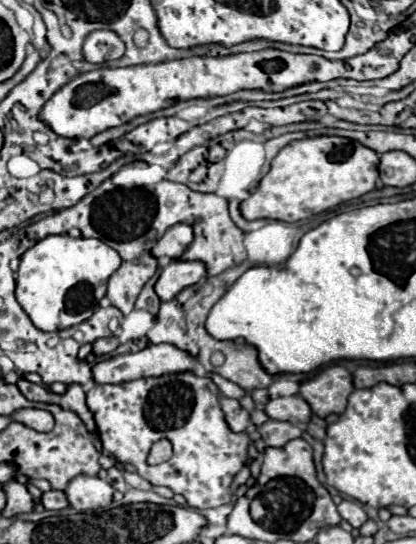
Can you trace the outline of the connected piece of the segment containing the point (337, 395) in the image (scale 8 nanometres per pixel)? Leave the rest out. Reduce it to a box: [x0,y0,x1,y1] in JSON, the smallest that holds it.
[299,365,355,417]

